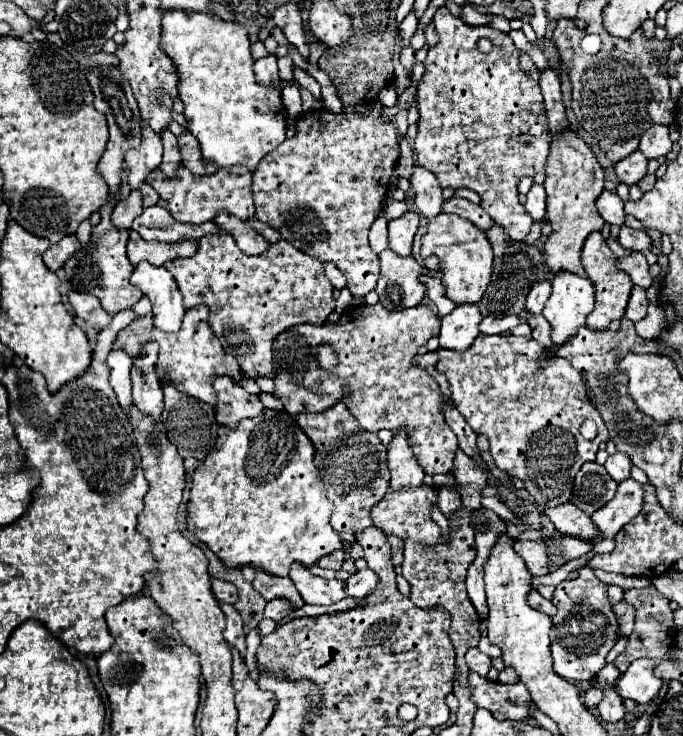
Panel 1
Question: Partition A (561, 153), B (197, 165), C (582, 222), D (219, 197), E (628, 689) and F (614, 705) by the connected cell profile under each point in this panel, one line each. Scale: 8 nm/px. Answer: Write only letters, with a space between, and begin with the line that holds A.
A C
B
D
E
F

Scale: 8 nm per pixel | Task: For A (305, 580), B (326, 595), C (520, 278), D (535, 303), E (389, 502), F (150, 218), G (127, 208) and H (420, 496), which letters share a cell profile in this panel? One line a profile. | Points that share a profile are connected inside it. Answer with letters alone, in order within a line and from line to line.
A B
C
D
E H
F
G

